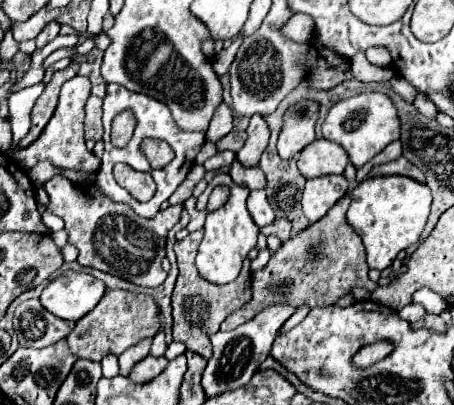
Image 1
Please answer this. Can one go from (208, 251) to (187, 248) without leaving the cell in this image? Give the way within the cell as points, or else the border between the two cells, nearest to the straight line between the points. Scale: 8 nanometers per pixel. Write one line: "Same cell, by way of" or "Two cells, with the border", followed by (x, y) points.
Two cells, with the border (203, 230), (203, 239), (198, 247), (195, 264), (204, 279), (217, 284), (231, 283), (238, 277), (242, 270), (243, 262), (248, 258)

